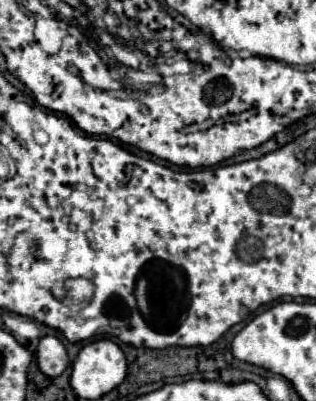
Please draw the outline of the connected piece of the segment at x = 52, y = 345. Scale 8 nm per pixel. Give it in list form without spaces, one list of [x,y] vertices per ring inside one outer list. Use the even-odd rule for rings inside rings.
[[[53,335],[43,337],[37,347],[37,363],[45,375],[59,377],[67,369],[67,363],[69,363],[65,345]]]

